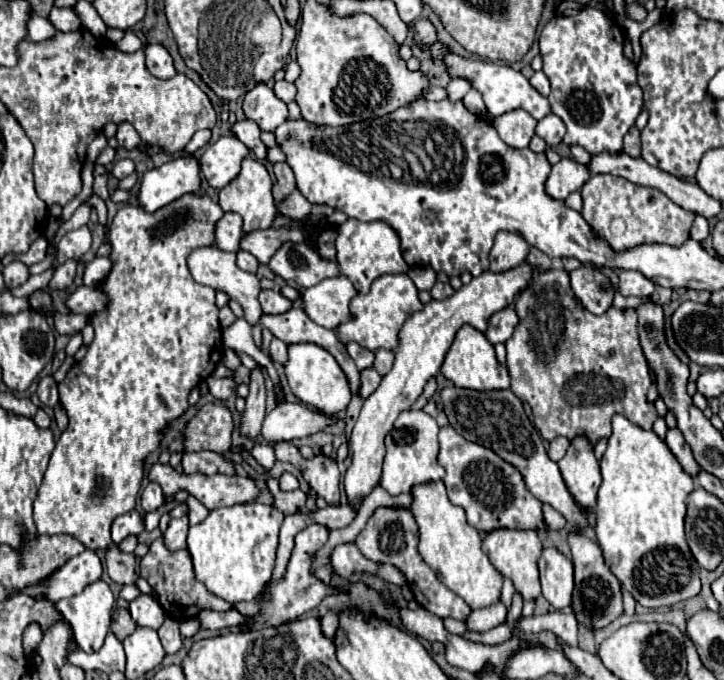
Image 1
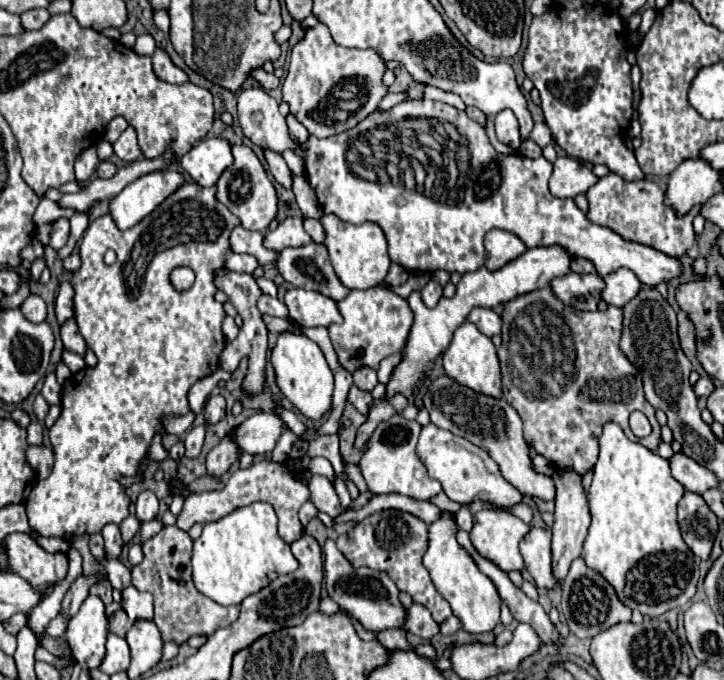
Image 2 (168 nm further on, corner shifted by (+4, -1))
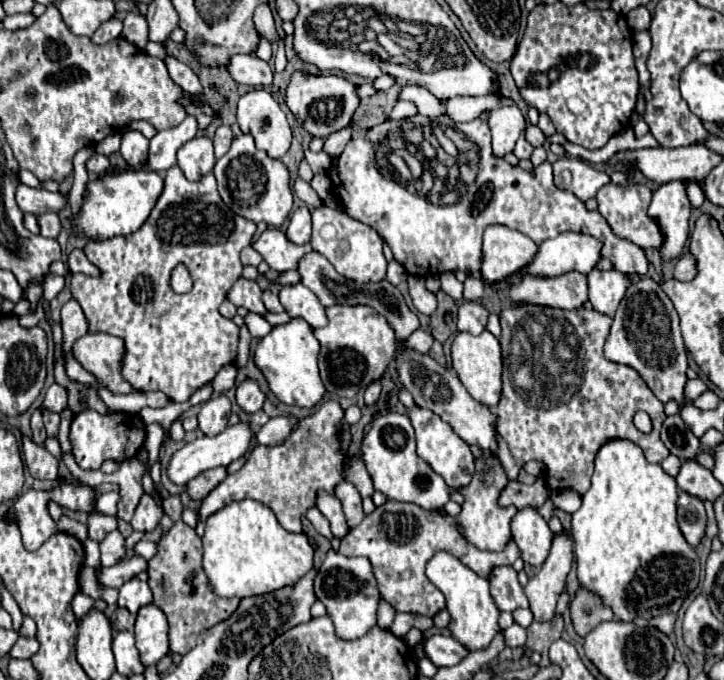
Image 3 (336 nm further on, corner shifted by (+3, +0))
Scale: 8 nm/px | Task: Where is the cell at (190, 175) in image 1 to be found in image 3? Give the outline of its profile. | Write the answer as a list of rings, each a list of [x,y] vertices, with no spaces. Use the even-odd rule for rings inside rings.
[[[113,171],[103,177],[91,179],[83,195],[83,209],[73,219],[75,233],[83,233],[89,239],[109,239],[117,235],[131,235],[145,223],[147,215],[151,213],[151,207],[155,207],[155,199],[159,199],[161,193],[163,193],[163,177],[155,171]]]

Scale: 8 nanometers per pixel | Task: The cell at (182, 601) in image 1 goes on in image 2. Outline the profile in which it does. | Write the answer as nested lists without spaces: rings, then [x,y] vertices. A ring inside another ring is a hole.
[[[164,526],[156,536],[142,544],[144,560],[132,568],[132,584],[138,590],[154,596],[154,622],[162,632],[164,642],[180,646],[192,636],[210,636],[218,628],[232,624],[238,618],[240,606],[220,606],[196,590],[192,582],[192,538],[188,532],[174,526]]]

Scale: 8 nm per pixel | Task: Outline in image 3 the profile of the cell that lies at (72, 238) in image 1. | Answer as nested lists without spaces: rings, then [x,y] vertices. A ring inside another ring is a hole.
[[[57,213],[39,215],[39,225],[41,225],[41,235],[43,237],[57,239],[59,233],[61,233],[61,221],[59,221],[59,215]]]

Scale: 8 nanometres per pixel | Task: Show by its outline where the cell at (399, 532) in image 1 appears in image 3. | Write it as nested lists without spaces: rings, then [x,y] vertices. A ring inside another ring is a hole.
[[[385,501],[371,515],[367,515],[357,527],[349,529],[349,533],[341,539],[339,551],[347,557],[357,555],[369,557],[383,599],[399,613],[419,613],[425,617],[433,617],[441,609],[445,609],[443,593],[435,591],[435,585],[425,575],[425,565],[435,555],[435,551],[453,553],[467,567],[475,571],[481,569],[483,577],[489,577],[489,571],[493,567],[513,565],[513,561],[519,557],[515,541],[511,541],[501,553],[479,551],[457,533],[453,517],[441,515],[439,511],[415,507],[413,503],[399,503],[399,501]]]

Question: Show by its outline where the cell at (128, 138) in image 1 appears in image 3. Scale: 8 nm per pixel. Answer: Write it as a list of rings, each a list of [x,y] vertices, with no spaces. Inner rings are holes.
[[[127,131],[127,133],[123,133],[119,153],[123,155],[123,159],[129,165],[143,163],[147,159],[147,151],[149,151],[149,139],[147,137],[143,137],[139,131]]]

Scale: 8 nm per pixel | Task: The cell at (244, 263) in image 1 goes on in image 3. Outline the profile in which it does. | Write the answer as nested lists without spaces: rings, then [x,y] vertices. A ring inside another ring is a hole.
[[[245,247],[245,249],[241,251],[241,263],[243,263],[243,265],[253,265],[253,267],[257,267],[257,265],[261,263],[261,255],[259,255],[253,247]]]

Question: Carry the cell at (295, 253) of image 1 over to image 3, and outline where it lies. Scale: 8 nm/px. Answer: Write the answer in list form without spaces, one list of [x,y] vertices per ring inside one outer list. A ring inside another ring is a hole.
[[[309,251],[307,255],[303,255],[303,259],[299,259],[297,271],[299,271],[299,275],[301,275],[301,283],[303,283],[305,287],[309,287],[309,289],[319,297],[319,301],[321,301],[325,307],[331,307],[331,305],[335,305],[335,303],[339,303],[339,305],[371,305],[373,309],[377,309],[381,315],[387,317],[389,325],[395,329],[395,333],[397,333],[399,339],[405,339],[405,337],[409,337],[415,329],[419,329],[419,319],[417,319],[417,315],[413,315],[413,313],[407,309],[401,291],[399,291],[395,285],[391,285],[389,281],[385,281],[385,279],[379,281],[379,283],[357,285],[357,283],[353,283],[353,281],[341,277],[341,275],[331,267],[331,263],[329,263],[323,255],[319,255],[317,251]]]

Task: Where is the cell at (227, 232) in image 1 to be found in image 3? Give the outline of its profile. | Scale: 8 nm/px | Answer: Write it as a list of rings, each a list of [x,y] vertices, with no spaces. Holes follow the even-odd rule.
[[[265,229],[253,243],[253,249],[267,261],[267,265],[277,271],[289,271],[297,267],[297,261],[311,251],[311,245],[293,245],[287,241],[281,229]]]

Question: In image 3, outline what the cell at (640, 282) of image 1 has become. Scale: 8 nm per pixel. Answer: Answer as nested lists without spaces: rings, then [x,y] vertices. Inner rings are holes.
[[[593,269],[587,275],[587,279],[589,279],[589,301],[593,303],[593,309],[613,317],[617,305],[621,303],[629,287],[629,277],[615,269],[609,271]]]

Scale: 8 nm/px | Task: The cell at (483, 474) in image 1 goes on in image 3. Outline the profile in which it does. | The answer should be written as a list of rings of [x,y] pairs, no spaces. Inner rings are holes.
[[[413,407],[407,411],[407,415],[415,427],[417,455],[421,459],[425,459],[431,465],[431,469],[435,473],[439,473],[451,489],[457,491],[457,489],[467,487],[467,483],[471,483],[471,475],[475,473],[475,457],[473,457],[469,445],[463,439],[459,439],[459,435],[455,435],[453,427],[449,423],[445,423],[443,419],[439,419],[439,415],[435,415],[433,411]]]

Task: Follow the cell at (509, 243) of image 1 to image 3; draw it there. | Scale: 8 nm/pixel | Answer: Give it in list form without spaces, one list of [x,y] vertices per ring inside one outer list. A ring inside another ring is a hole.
[[[491,225],[483,235],[483,279],[509,279],[523,269],[535,253],[537,245],[527,235],[505,225]]]

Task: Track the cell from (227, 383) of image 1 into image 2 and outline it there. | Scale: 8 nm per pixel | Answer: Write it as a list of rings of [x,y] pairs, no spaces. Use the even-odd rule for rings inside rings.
[[[220,394],[210,396],[206,400],[206,406],[204,406],[206,424],[218,424],[224,416],[226,416],[226,402],[224,402],[224,398]]]

